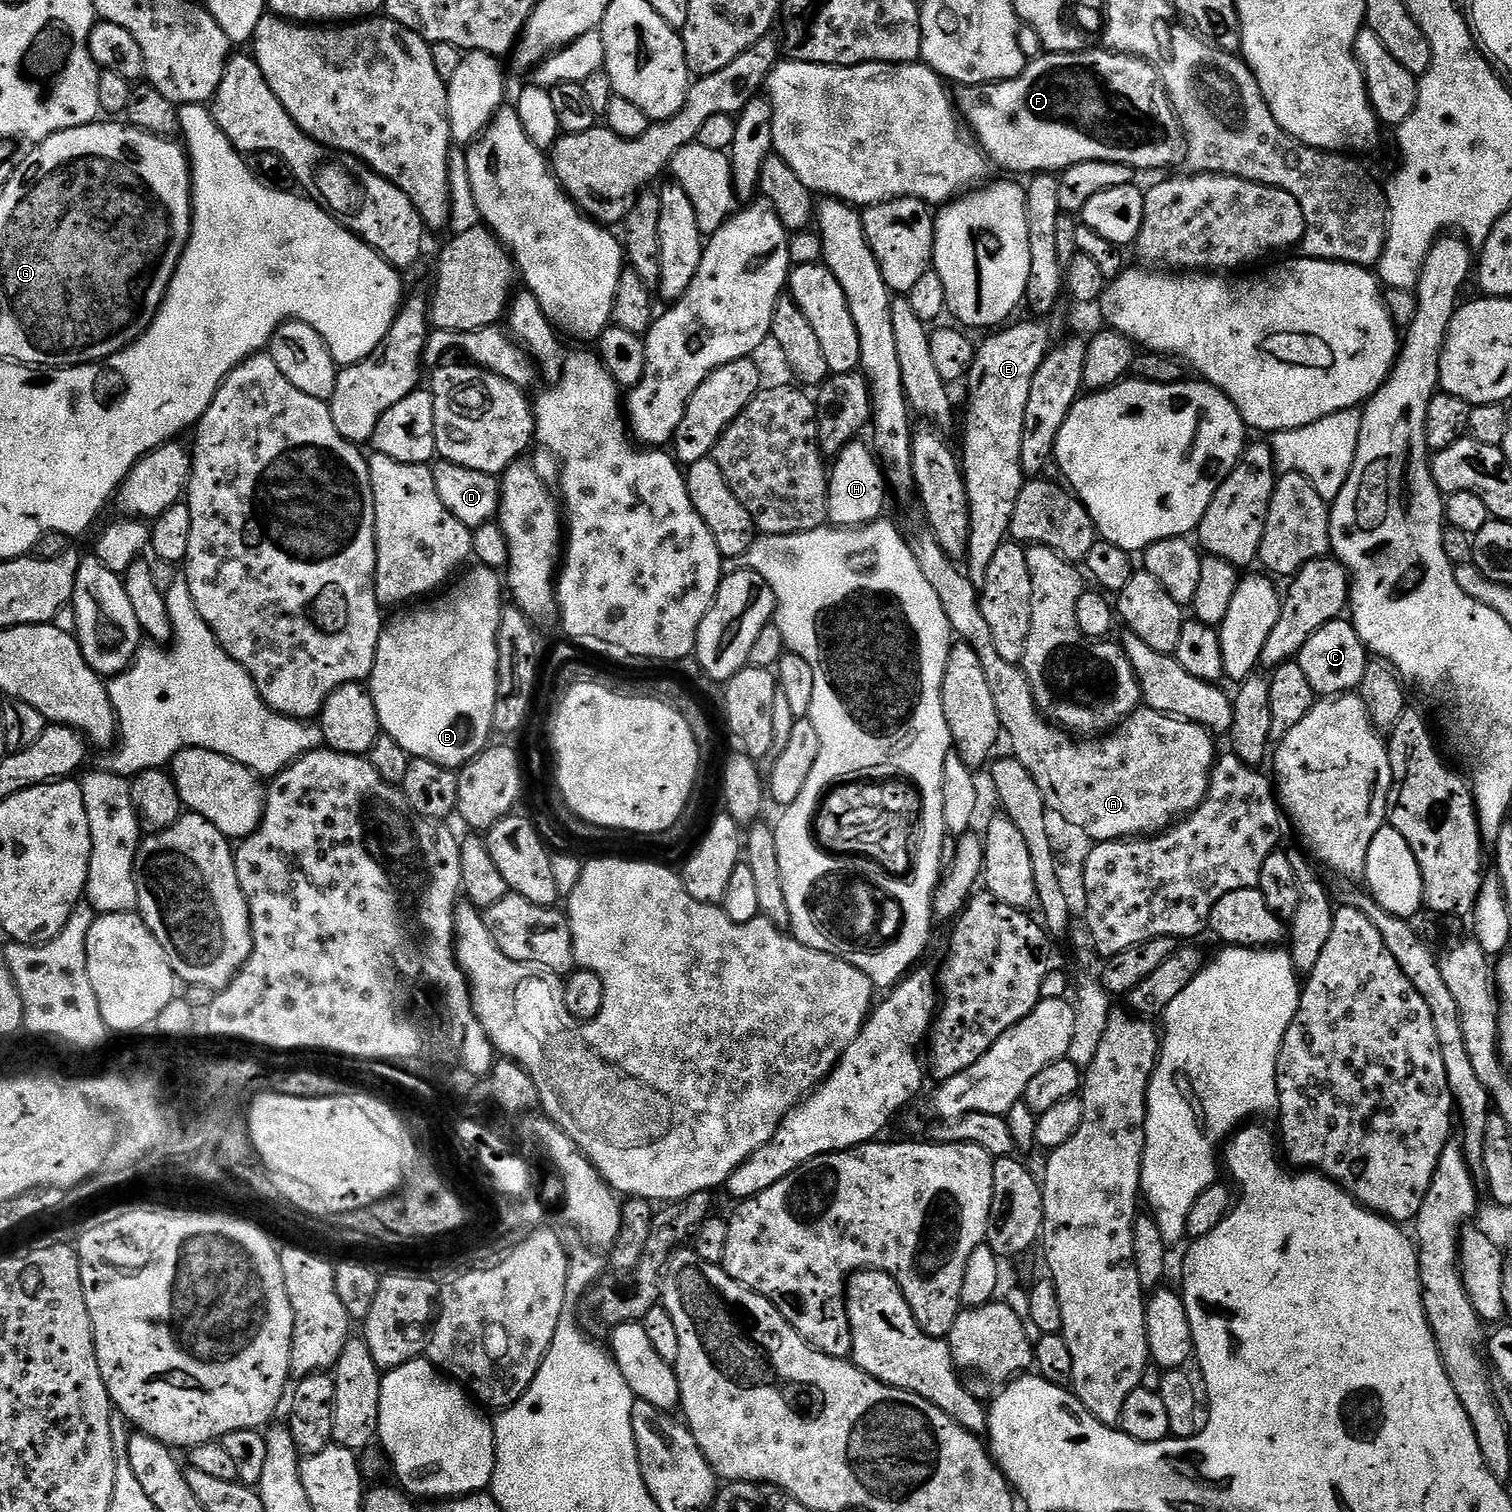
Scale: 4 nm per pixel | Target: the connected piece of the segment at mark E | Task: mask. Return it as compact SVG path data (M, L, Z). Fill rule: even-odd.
M1018 322L986 339L976 352L980 380L970 400L968 428L964 436L962 471L971 506L970 546L966 571L974 588L981 592L986 570L994 554L1011 533L1014 507L1026 477L1021 462L1022 434L1025 432L1026 403L1034 374L1053 347L1052 330L1046 322Z

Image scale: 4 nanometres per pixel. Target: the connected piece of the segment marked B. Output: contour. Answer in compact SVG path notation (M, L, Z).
M476 566L473 572L467 572L440 594L445 596L437 595L431 602L397 611L400 613L385 623L378 638L376 661L370 677L372 701L378 710L383 735L396 739L409 756L453 770L489 747L488 735L494 732L492 715L498 690L498 626L506 607L506 588L497 569Z

